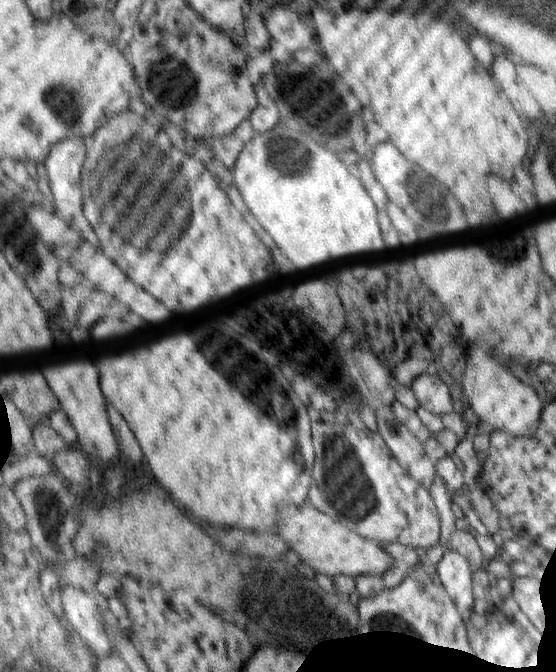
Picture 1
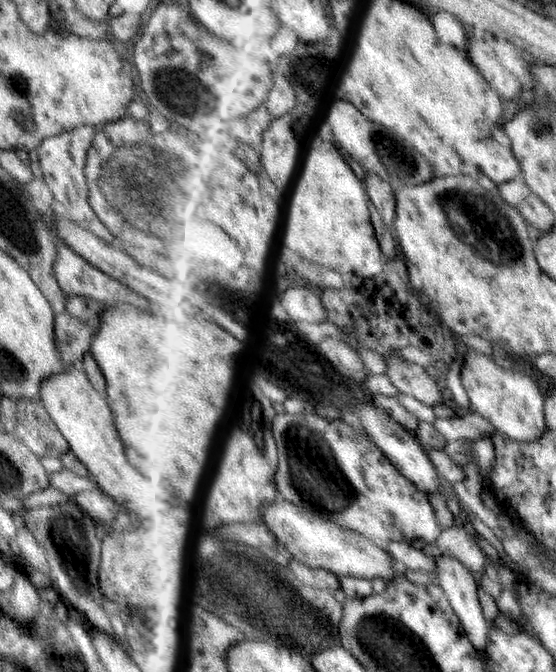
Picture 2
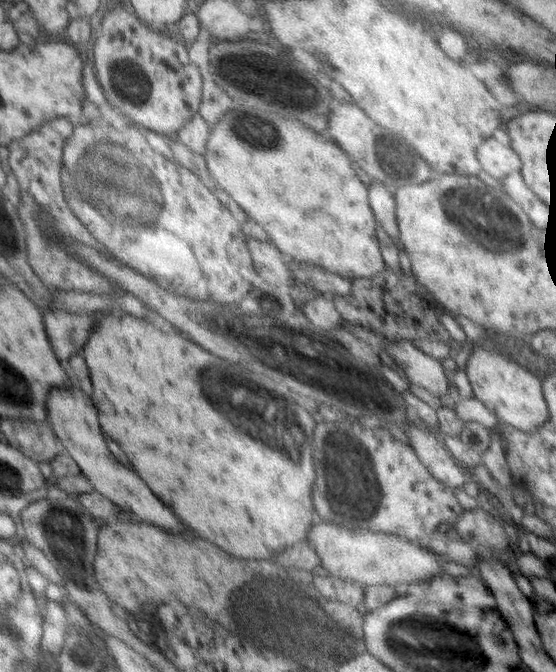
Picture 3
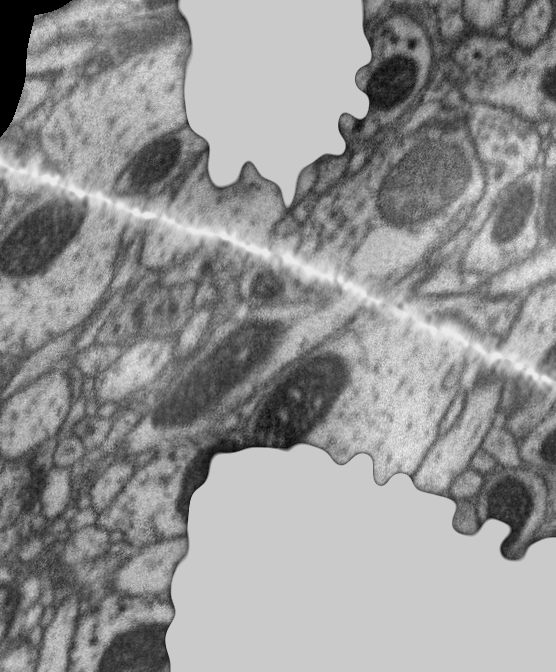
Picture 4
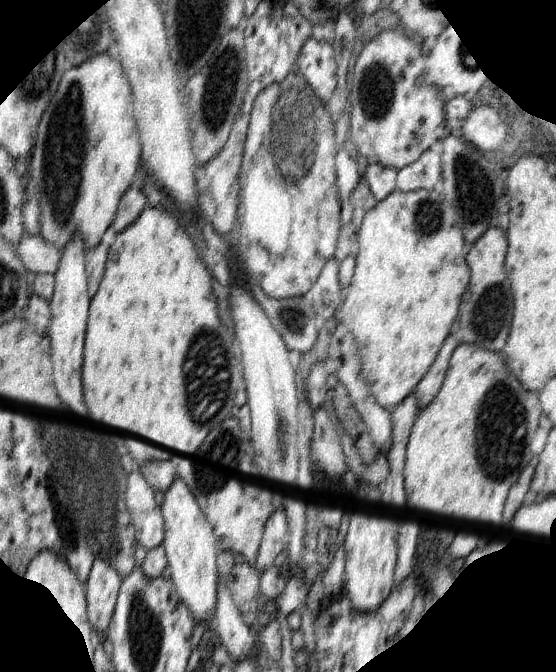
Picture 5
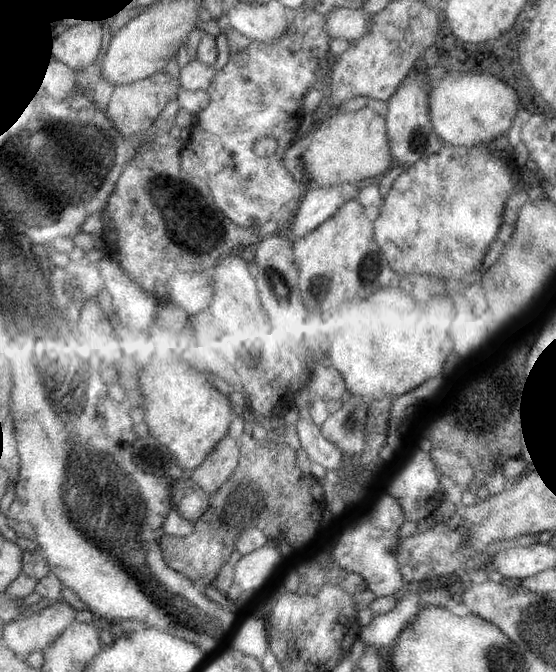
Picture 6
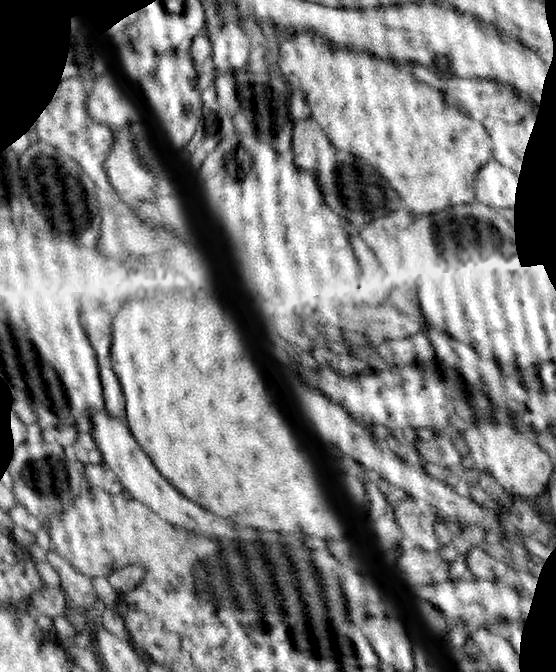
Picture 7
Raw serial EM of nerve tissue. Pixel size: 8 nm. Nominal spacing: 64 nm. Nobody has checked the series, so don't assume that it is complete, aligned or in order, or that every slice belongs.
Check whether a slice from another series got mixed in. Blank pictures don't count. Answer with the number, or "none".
6

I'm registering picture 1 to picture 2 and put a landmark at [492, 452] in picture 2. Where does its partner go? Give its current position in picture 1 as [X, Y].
[486, 456]

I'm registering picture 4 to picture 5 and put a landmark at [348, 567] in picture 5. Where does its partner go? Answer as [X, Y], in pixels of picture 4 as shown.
[38, 447]

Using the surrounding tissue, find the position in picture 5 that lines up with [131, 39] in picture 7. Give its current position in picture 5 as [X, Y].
[414, 51]

